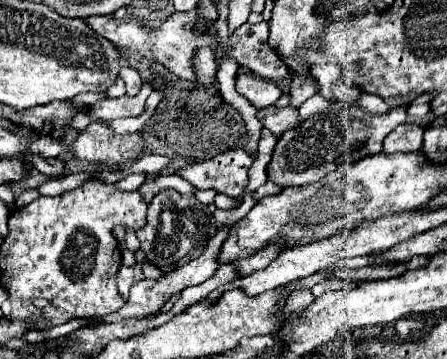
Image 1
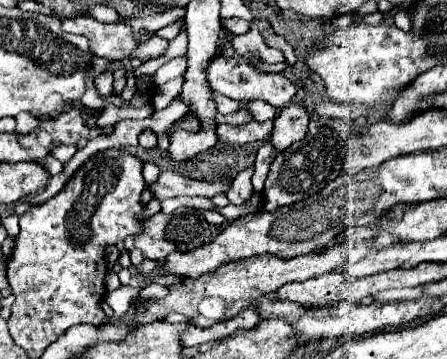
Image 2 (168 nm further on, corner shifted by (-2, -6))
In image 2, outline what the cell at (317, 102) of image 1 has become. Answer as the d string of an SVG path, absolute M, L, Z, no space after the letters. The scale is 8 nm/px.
M265 141L265 145L257 151L255 157L255 175L253 175L253 187L255 191L261 191L269 173L269 165L273 163L275 157L275 147L271 147L271 141Z

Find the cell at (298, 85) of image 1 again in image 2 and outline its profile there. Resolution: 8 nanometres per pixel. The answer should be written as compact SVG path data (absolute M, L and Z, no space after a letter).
M303 103L281 109L279 117L275 117L275 129L271 135L271 143L275 145L277 153L285 151L295 141L301 141L307 133L307 123L309 113Z

